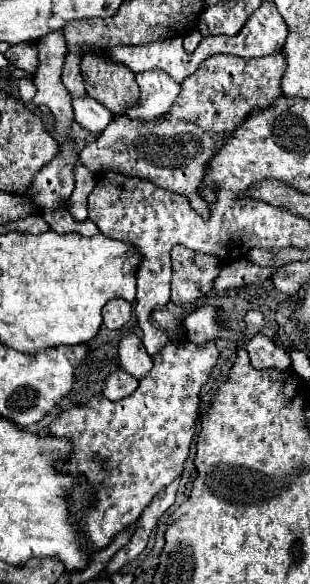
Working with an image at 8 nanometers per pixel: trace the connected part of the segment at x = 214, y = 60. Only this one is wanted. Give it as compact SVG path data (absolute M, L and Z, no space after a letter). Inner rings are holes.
M280 52L262 58L238 58L230 54L210 56L186 82L182 82L182 92L166 118L156 118L154 122L132 120L128 116L116 118L98 140L80 152L80 160L94 174L110 170L154 182L158 188L186 194L188 198L198 198L194 190L208 172L210 158L226 138L230 138L254 110L270 108L274 100L282 96L280 80L284 66L286 60Z

